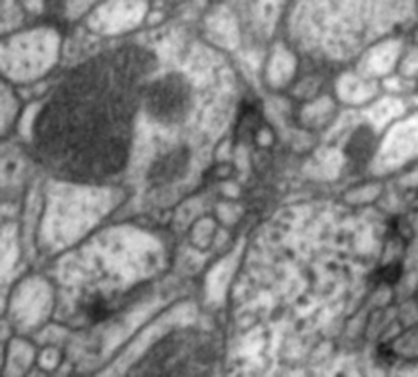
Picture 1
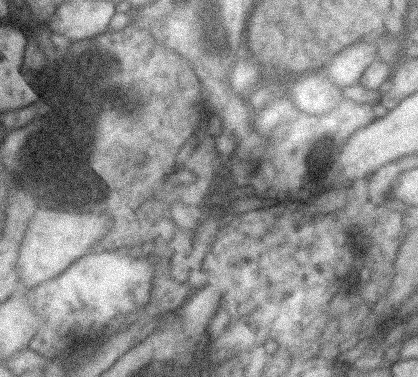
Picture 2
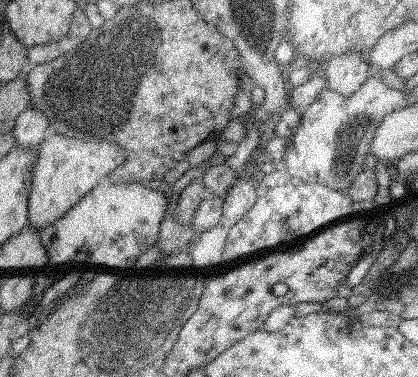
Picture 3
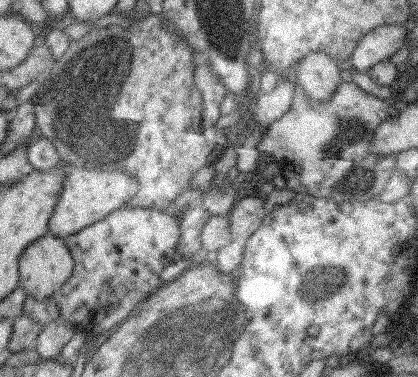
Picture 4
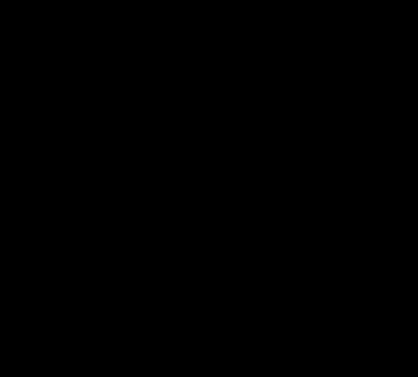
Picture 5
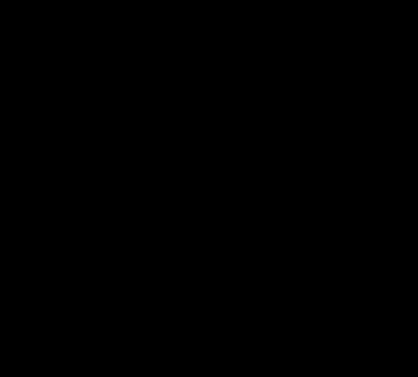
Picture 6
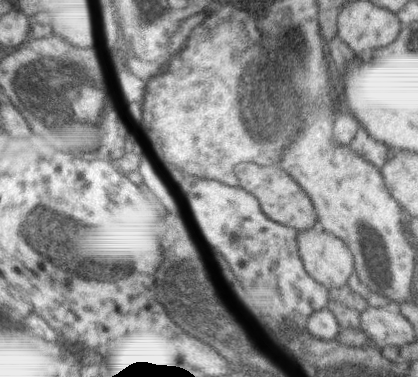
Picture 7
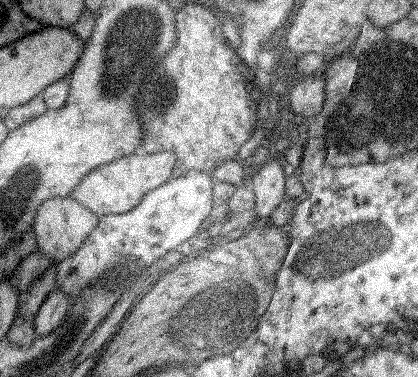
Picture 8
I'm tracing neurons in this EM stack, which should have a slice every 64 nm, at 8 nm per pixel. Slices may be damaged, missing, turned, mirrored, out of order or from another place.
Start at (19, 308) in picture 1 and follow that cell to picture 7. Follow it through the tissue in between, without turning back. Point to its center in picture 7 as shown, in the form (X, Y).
(325, 258)

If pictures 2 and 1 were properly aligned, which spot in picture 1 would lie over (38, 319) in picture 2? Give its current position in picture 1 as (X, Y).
(60, 290)

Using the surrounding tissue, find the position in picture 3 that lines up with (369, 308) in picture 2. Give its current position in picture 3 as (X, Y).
(380, 270)

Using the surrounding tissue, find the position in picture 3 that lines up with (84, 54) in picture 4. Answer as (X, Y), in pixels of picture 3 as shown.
(118, 34)

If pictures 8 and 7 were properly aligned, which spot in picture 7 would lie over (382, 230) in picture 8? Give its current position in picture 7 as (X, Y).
(25, 218)

